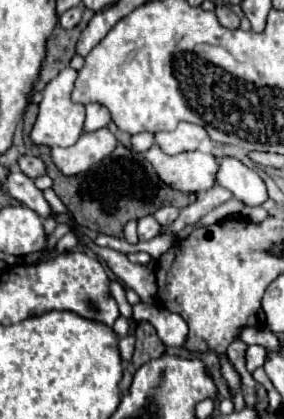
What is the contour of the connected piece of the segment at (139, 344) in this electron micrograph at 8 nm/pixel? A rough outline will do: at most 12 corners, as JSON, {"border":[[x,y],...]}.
{"border":[[151,324],[137,326],[135,352],[125,362],[123,380],[125,392],[133,374],[151,358],[165,352]]}

